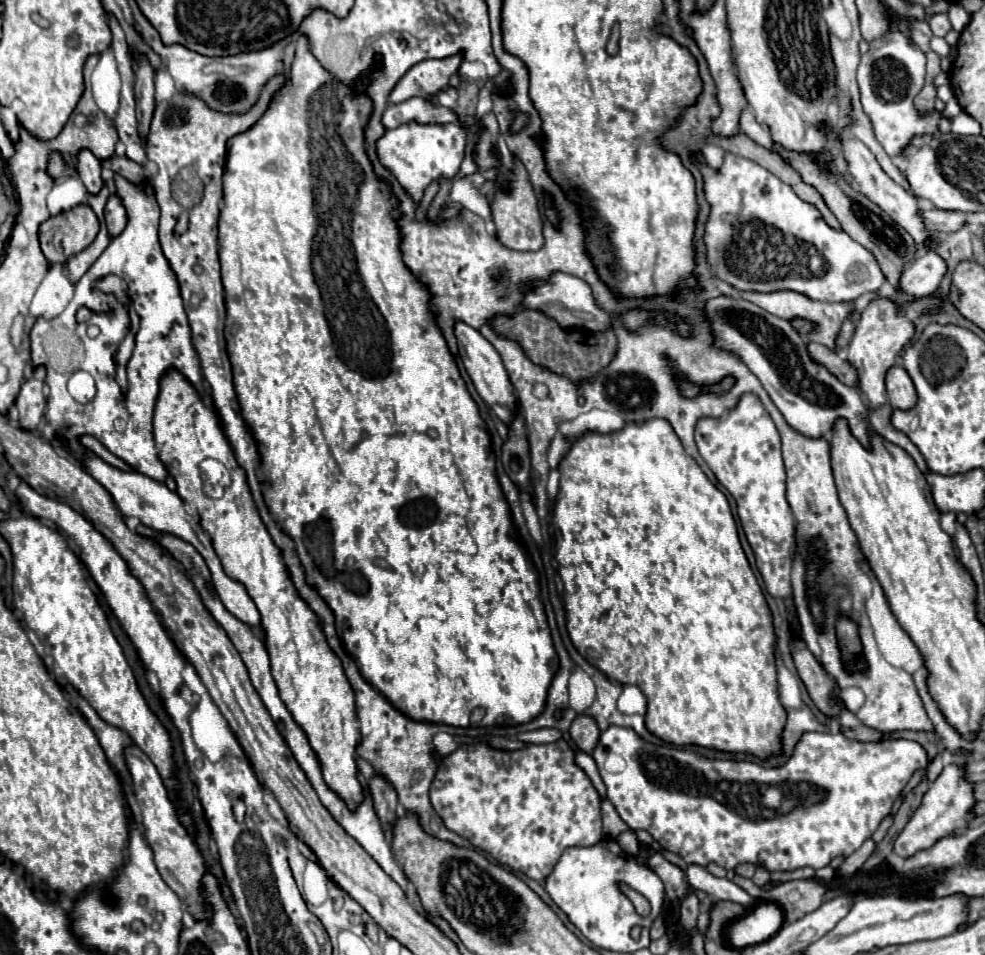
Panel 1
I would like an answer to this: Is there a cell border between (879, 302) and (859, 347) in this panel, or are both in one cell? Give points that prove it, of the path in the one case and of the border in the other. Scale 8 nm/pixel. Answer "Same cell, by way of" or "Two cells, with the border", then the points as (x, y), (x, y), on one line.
Same cell, by way of (874, 308), (858, 343)

